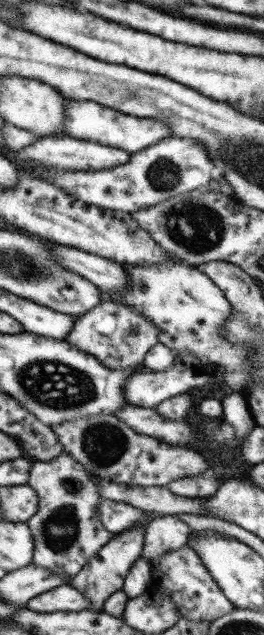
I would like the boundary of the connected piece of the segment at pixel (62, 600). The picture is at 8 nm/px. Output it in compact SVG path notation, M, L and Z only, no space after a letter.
M62 585L44 594L38 594L30 602L26 601L24 605L28 610L51 613L54 610L56 612L81 611L89 606L89 602L84 600L83 594L78 590L69 585Z

